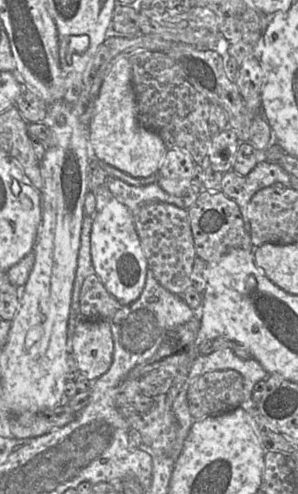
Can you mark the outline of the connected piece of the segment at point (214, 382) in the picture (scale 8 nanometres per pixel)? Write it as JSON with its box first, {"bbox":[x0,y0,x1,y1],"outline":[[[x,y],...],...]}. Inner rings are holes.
{"bbox":[187,370,243,420],"outline":[[[236,370],[206,372],[190,382],[187,402],[194,420],[230,412],[243,404],[243,378]]]}

